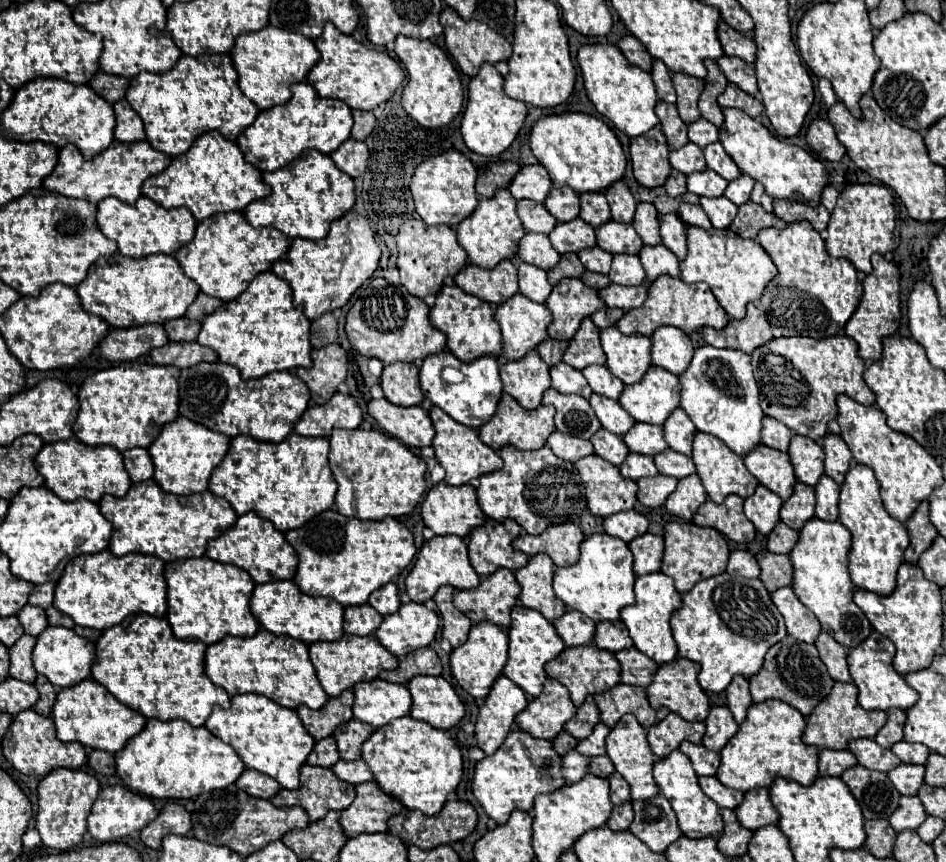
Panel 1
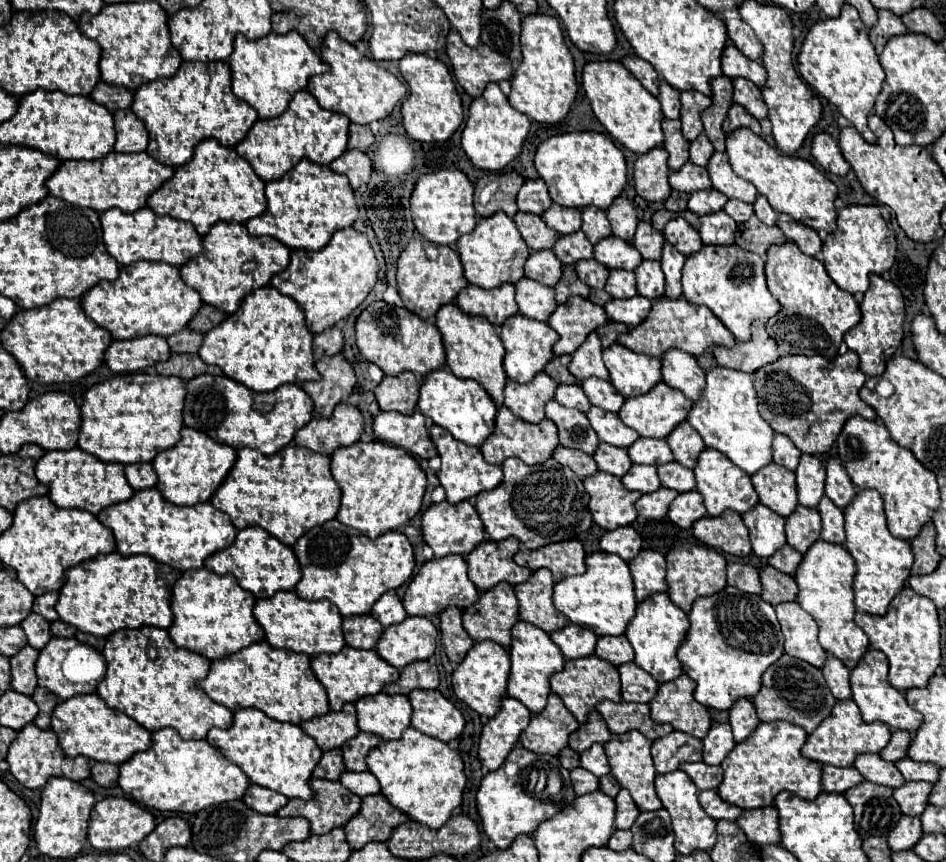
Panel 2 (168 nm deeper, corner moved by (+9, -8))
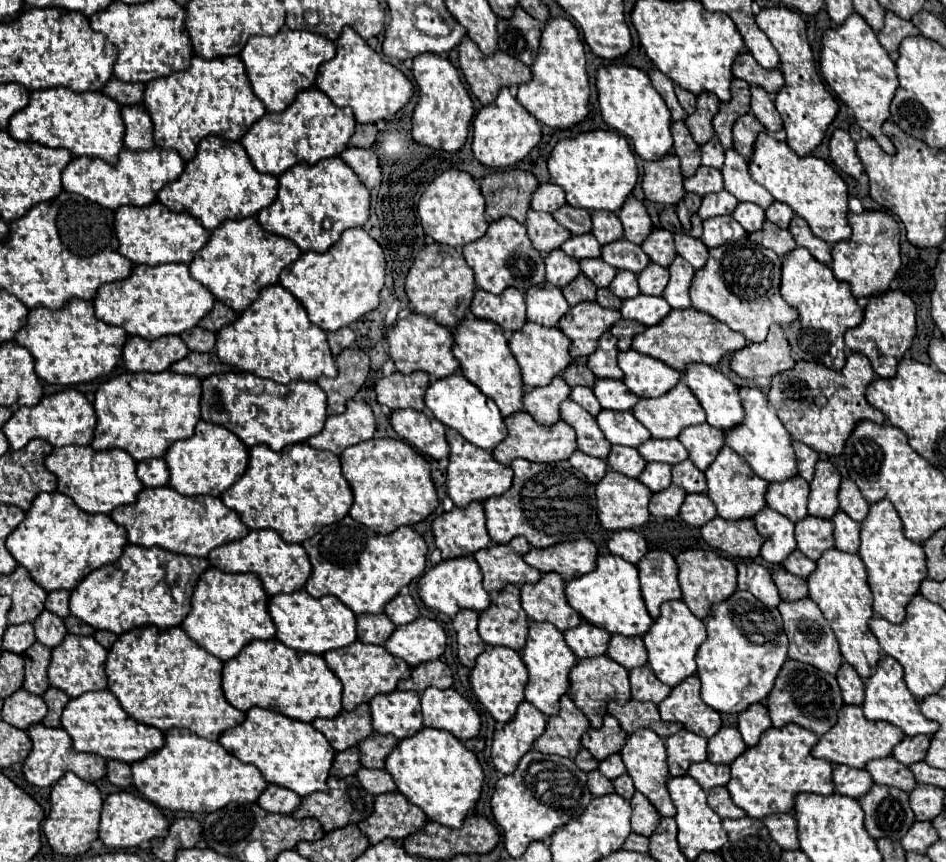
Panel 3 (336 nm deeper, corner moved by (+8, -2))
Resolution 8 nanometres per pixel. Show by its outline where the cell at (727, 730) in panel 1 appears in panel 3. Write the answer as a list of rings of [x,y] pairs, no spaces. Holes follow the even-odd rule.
[[[721,727],[707,741],[707,759],[711,763],[731,763],[745,751],[745,741],[741,739],[737,727]]]

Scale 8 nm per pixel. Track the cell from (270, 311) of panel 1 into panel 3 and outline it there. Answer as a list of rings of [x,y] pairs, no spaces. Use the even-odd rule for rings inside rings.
[[[281,285],[263,287],[259,299],[255,299],[235,323],[229,323],[217,333],[215,353],[225,365],[233,365],[275,383],[337,377],[337,367],[333,363],[325,331],[309,321],[305,307]]]

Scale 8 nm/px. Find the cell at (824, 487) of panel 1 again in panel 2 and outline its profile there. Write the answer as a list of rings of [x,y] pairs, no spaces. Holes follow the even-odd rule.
[[[822,497],[822,505],[818,505],[818,511],[822,515],[822,541],[842,545],[846,541],[844,513],[828,497]]]

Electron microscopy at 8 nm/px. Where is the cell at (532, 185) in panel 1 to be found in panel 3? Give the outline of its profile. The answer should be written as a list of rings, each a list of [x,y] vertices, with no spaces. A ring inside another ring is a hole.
[[[543,183],[535,189],[535,195],[531,195],[531,209],[535,211],[547,211],[553,213],[565,203],[563,189],[555,183]]]

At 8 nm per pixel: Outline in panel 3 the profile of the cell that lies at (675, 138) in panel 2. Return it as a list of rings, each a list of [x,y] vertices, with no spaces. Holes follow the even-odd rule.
[[[671,123],[671,133],[673,133],[673,151],[681,159],[681,171],[685,177],[691,177],[695,169],[701,165],[701,155],[699,155],[699,145],[693,141],[689,129],[685,123]]]

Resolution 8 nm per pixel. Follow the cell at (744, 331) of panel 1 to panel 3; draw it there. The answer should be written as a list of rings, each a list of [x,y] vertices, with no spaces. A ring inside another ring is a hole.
[[[771,327],[767,339],[763,343],[749,343],[735,353],[731,353],[731,369],[743,377],[773,377],[781,371],[791,369],[795,359],[789,353],[789,343],[781,327]]]

